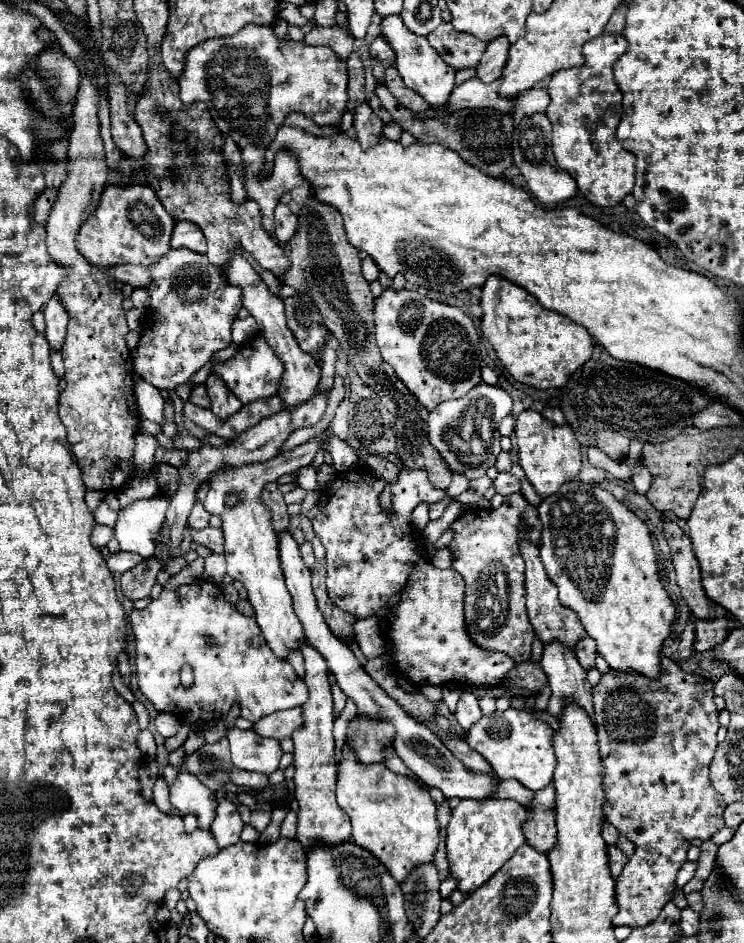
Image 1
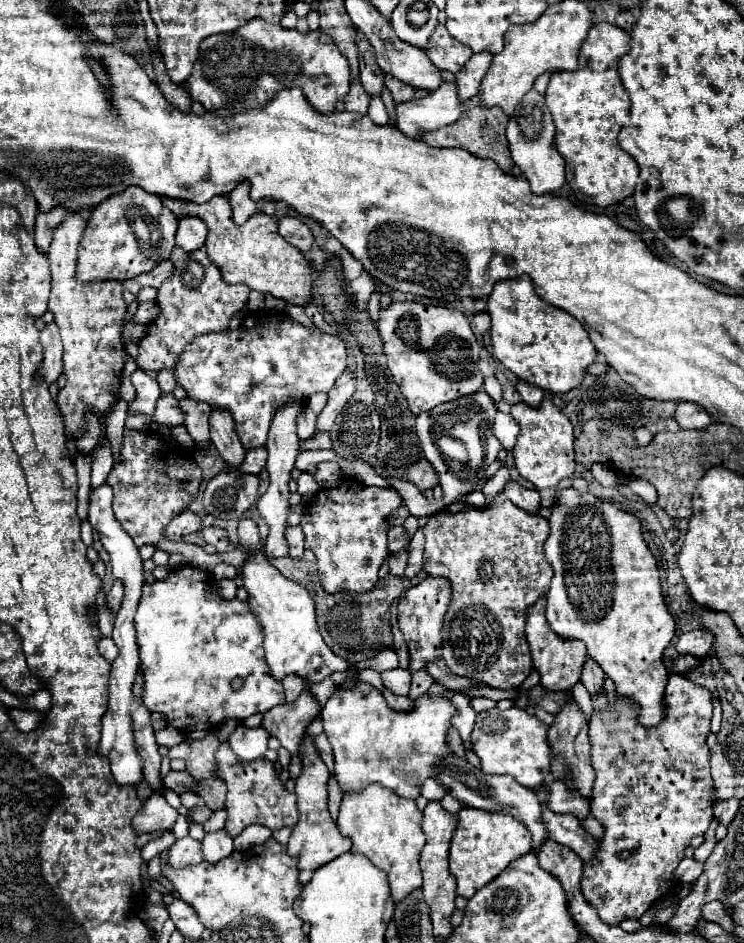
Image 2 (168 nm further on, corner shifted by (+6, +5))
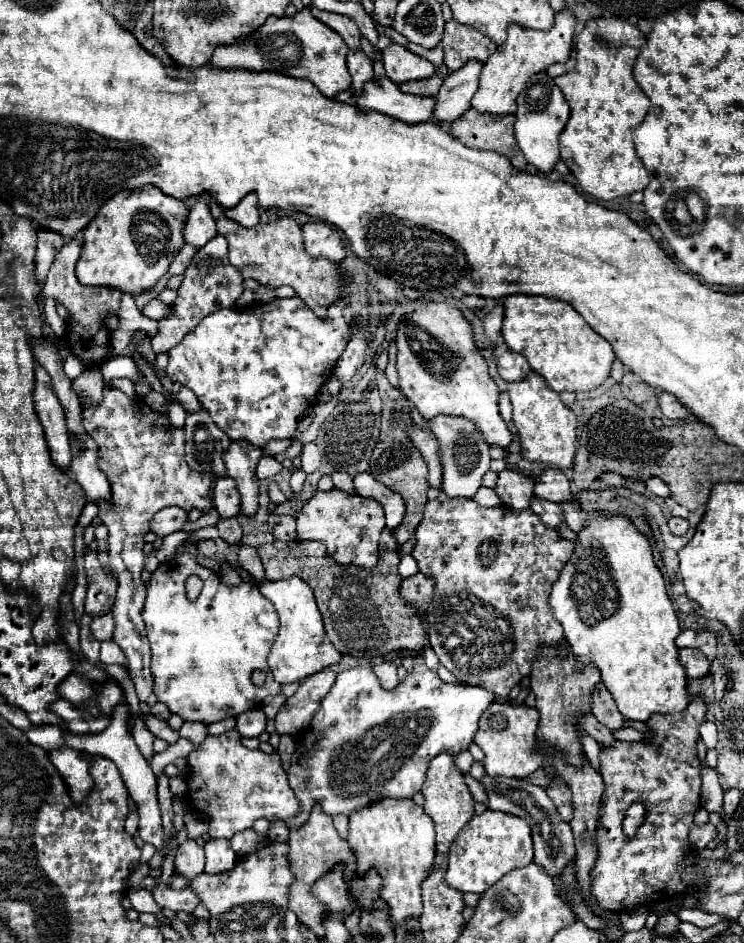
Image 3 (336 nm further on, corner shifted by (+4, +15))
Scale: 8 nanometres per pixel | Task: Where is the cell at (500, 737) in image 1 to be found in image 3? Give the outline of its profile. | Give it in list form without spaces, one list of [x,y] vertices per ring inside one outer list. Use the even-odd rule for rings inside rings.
[[[493,703],[487,713],[479,719],[479,729],[475,733],[475,743],[485,753],[485,771],[505,777],[527,777],[543,765],[543,757],[535,753],[535,729],[539,727],[539,713],[535,707],[527,705],[501,705]]]

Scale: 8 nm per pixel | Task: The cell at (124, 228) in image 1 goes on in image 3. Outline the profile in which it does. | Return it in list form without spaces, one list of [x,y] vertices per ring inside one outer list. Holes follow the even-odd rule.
[[[155,185],[115,193],[91,219],[91,225],[83,229],[83,251],[77,261],[79,283],[115,287],[133,295],[151,289],[167,273],[175,253],[185,245],[183,225],[187,211],[185,201],[167,197]]]

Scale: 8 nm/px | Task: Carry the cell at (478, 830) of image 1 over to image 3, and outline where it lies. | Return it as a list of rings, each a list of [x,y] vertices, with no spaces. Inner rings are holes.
[[[487,809],[481,815],[473,815],[467,825],[467,831],[461,831],[455,839],[449,853],[449,869],[445,881],[463,893],[483,893],[505,873],[509,873],[515,867],[525,867],[531,861],[533,843],[531,827],[527,825],[527,821],[503,811]]]

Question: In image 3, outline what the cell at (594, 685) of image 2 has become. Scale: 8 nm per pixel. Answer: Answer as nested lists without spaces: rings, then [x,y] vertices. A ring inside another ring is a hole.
[[[599,683],[599,689],[595,689],[595,701],[591,701],[591,711],[597,717],[599,723],[603,723],[609,729],[619,729],[623,715],[619,713],[611,693],[607,693],[607,687]]]

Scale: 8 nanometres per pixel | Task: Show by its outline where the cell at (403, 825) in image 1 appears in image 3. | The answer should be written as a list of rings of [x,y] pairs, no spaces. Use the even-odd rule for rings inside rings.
[[[383,797],[383,801],[373,801],[349,815],[347,841],[357,855],[357,871],[365,873],[373,867],[383,877],[381,897],[391,907],[393,925],[403,923],[407,917],[419,917],[423,907],[421,881],[435,857],[435,829],[423,807],[413,799]]]

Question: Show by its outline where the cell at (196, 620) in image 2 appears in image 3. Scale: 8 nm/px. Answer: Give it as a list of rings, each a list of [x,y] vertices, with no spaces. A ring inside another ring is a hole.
[[[185,551],[181,557],[181,561],[159,565],[147,581],[147,597],[141,615],[147,629],[147,639],[151,643],[151,671],[155,677],[153,693],[183,721],[199,721],[209,725],[245,713],[247,709],[257,709],[265,697],[281,693],[281,685],[271,677],[267,667],[267,653],[275,641],[279,619],[273,603],[259,593],[257,585],[241,583],[229,587],[215,571],[199,565],[191,553]],[[189,575],[197,575],[203,581],[203,589],[195,601],[189,601],[185,591],[185,581]],[[255,669],[267,673],[263,685],[255,685],[251,681],[251,673]]]

